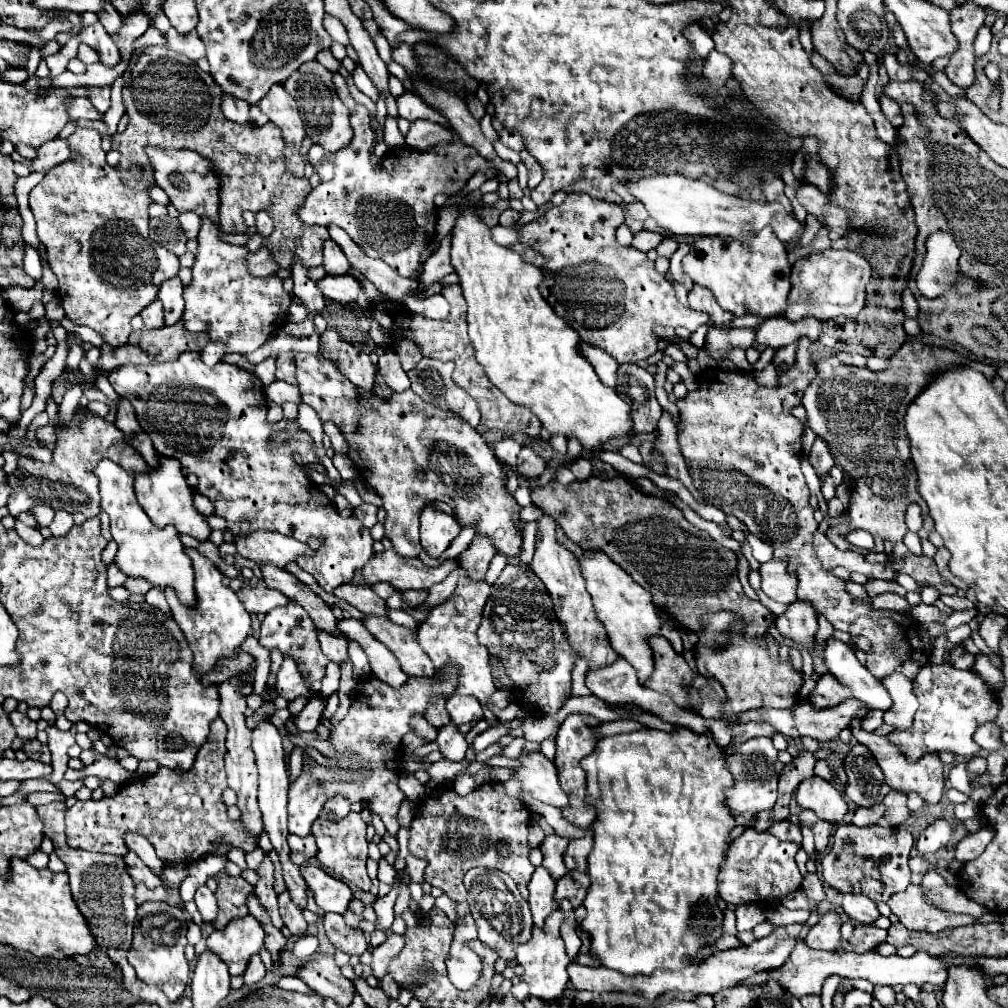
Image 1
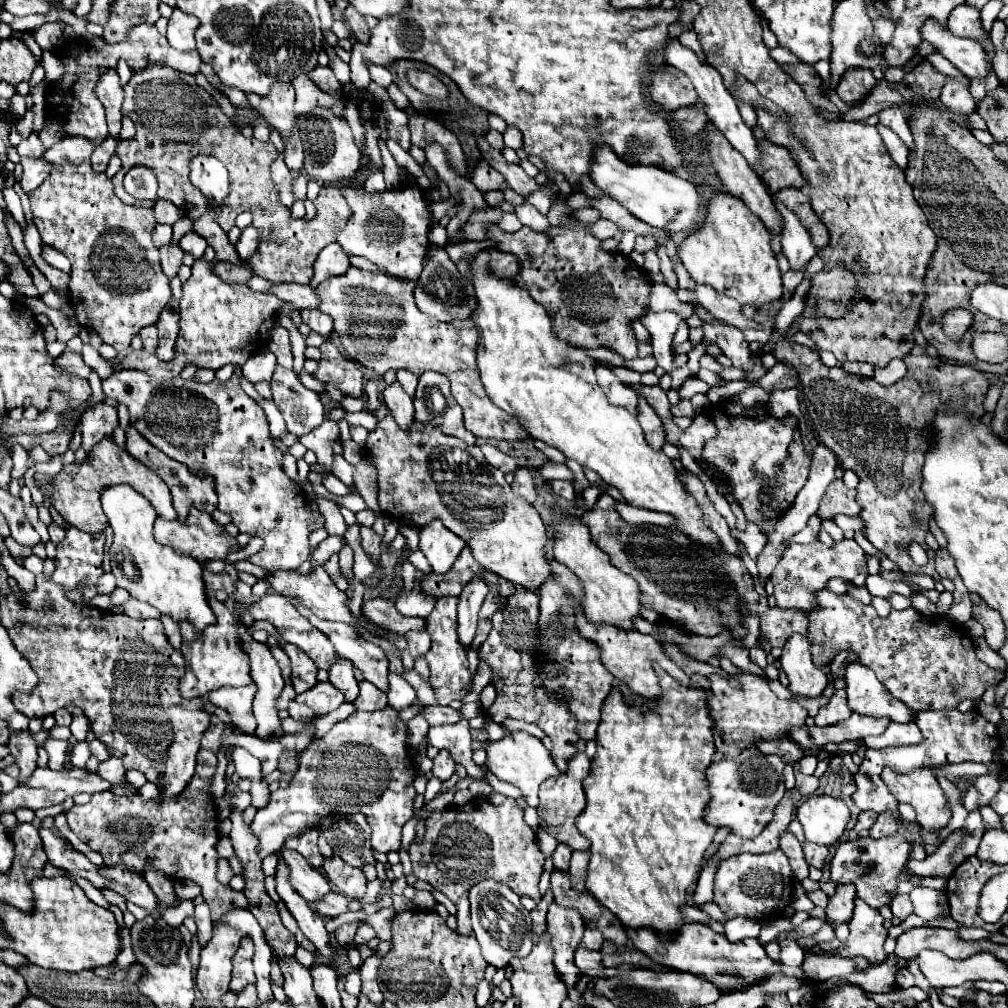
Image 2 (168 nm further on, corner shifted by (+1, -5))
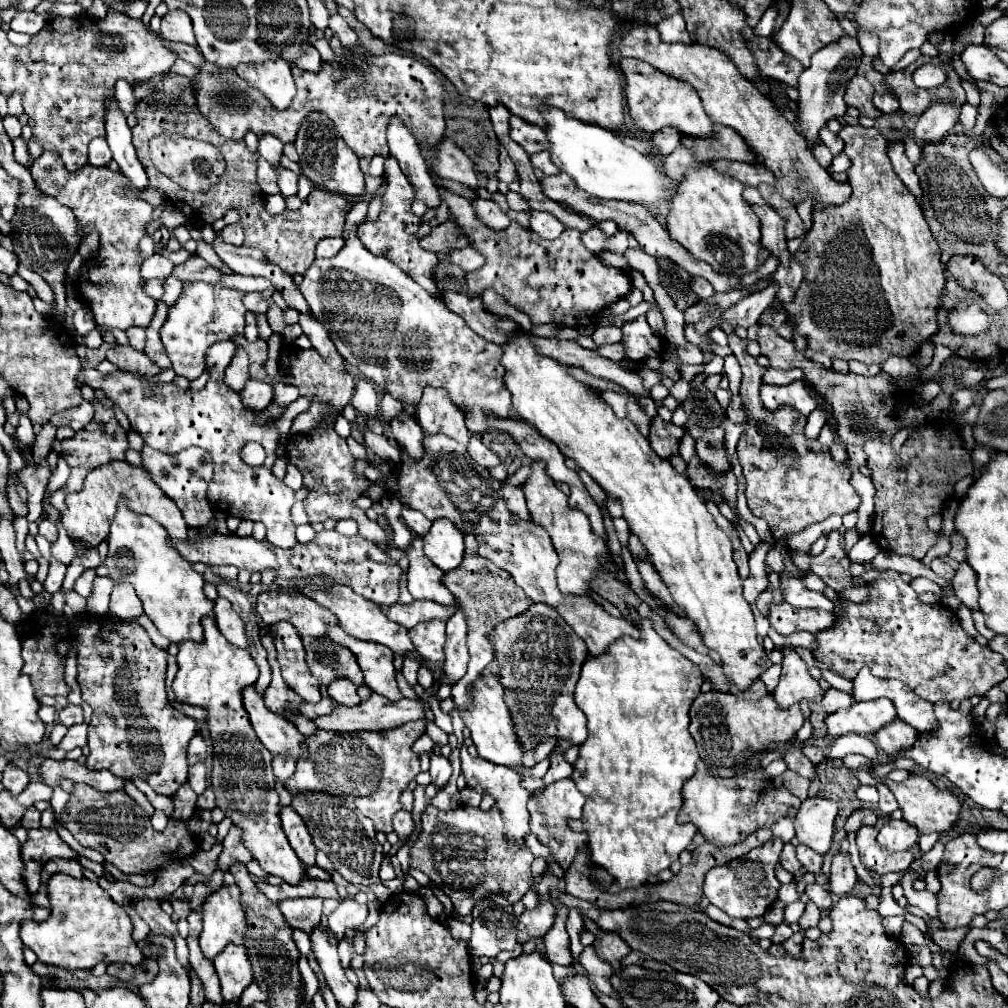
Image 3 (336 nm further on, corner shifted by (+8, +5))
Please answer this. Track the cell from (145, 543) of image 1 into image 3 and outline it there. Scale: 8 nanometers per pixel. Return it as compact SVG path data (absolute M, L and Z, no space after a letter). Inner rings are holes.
M125 497L119 501L117 515L111 521L107 565L99 567L97 573L113 577L115 581L129 581L135 587L147 617L171 643L203 641L201 619L213 615L213 601L203 595L203 577L193 571L191 563L185 561L173 545L169 545L165 527L147 515L131 511Z

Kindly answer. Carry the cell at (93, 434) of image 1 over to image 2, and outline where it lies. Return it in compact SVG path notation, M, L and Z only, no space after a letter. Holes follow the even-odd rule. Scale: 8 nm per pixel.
M104 439L100 445L92 447L92 451L86 453L84 461L74 461L70 465L64 465L62 471L56 477L48 475L36 475L34 477L44 497L50 501L50 505L64 517L64 521L72 527L78 527L86 533L98 533L104 531L108 525L108 519L100 507L100 489L114 485L114 483L128 483L138 493L142 493L158 515L164 519L176 519L176 511L172 507L172 495L166 487L166 483L148 467L144 467L140 461L136 461L132 455L128 455L124 449L116 445L114 439Z

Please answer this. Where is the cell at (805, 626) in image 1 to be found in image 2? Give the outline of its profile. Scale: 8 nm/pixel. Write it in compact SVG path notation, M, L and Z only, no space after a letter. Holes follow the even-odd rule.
M792 635L780 657L780 667L790 681L790 691L800 697L816 697L824 691L828 677L812 661L812 643L806 635Z

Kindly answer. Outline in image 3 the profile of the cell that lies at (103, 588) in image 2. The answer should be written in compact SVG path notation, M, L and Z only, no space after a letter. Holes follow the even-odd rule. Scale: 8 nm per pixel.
M89 569L89 571L85 571L77 581L75 581L75 585L73 585L73 589L81 595L81 597L89 597L91 595L91 585L93 585L93 579L95 579L95 571L93 569Z

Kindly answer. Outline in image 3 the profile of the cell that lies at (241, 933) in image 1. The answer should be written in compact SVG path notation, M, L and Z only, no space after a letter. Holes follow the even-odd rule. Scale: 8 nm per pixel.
M229 943L215 959L215 971L221 979L221 993L227 1003L237 1003L241 993L253 981L251 963L243 945Z

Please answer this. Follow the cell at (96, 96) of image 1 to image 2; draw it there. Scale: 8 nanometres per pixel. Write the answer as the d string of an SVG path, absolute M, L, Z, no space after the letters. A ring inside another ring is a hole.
M108 69L102 71L98 83L96 83L96 97L100 99L100 103L106 109L106 121L108 121L108 131L112 137L118 137L120 133L120 105L122 105L122 85L118 79L116 69Z

